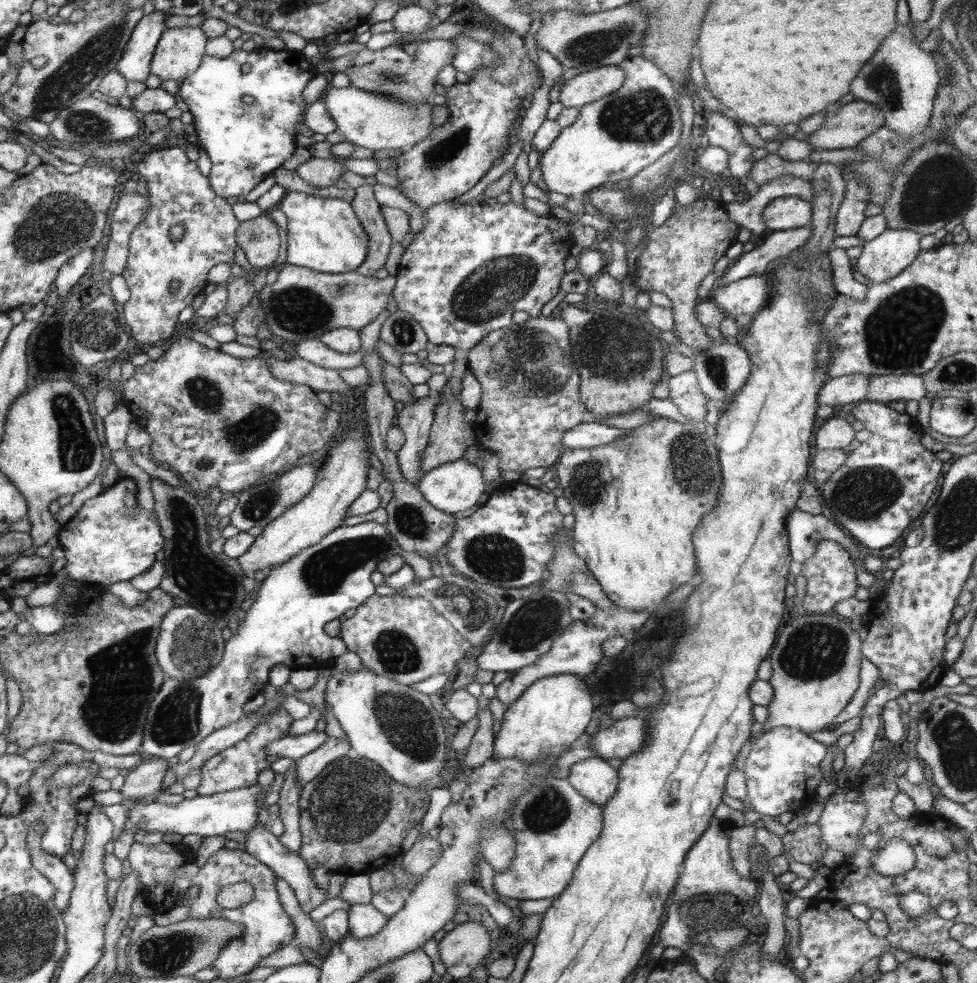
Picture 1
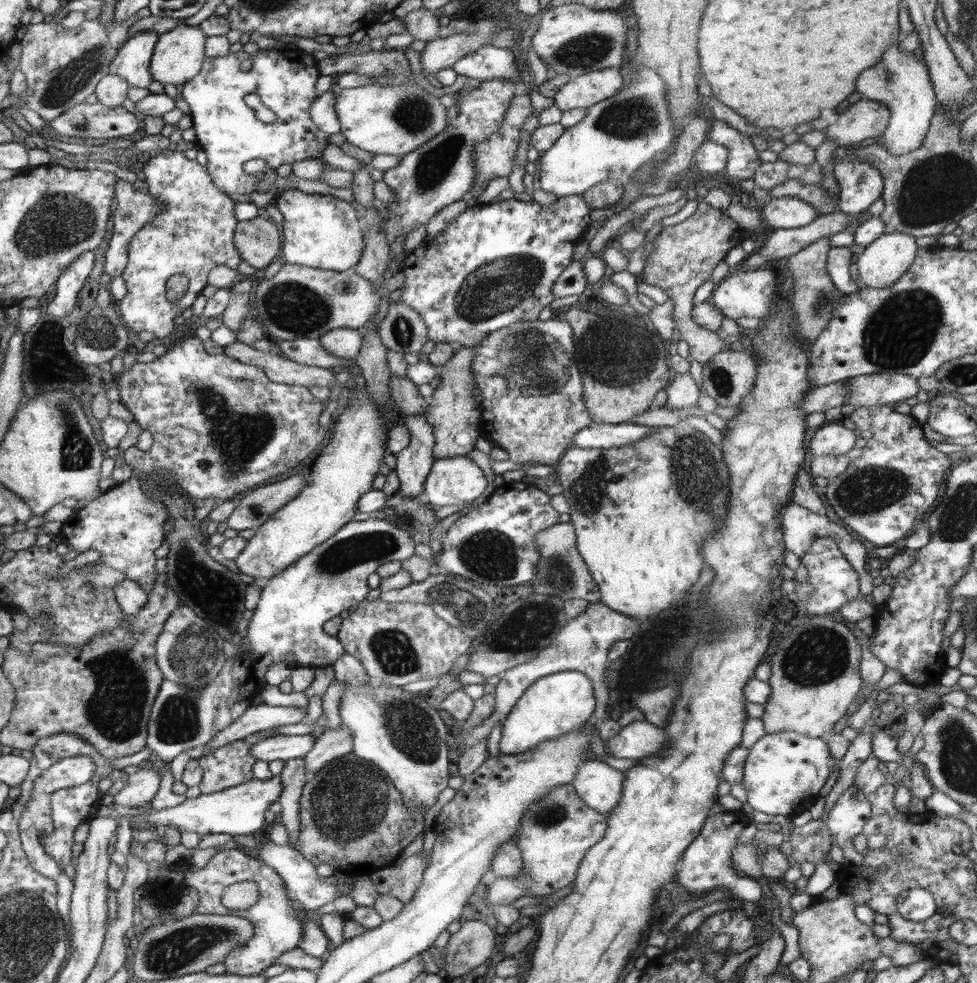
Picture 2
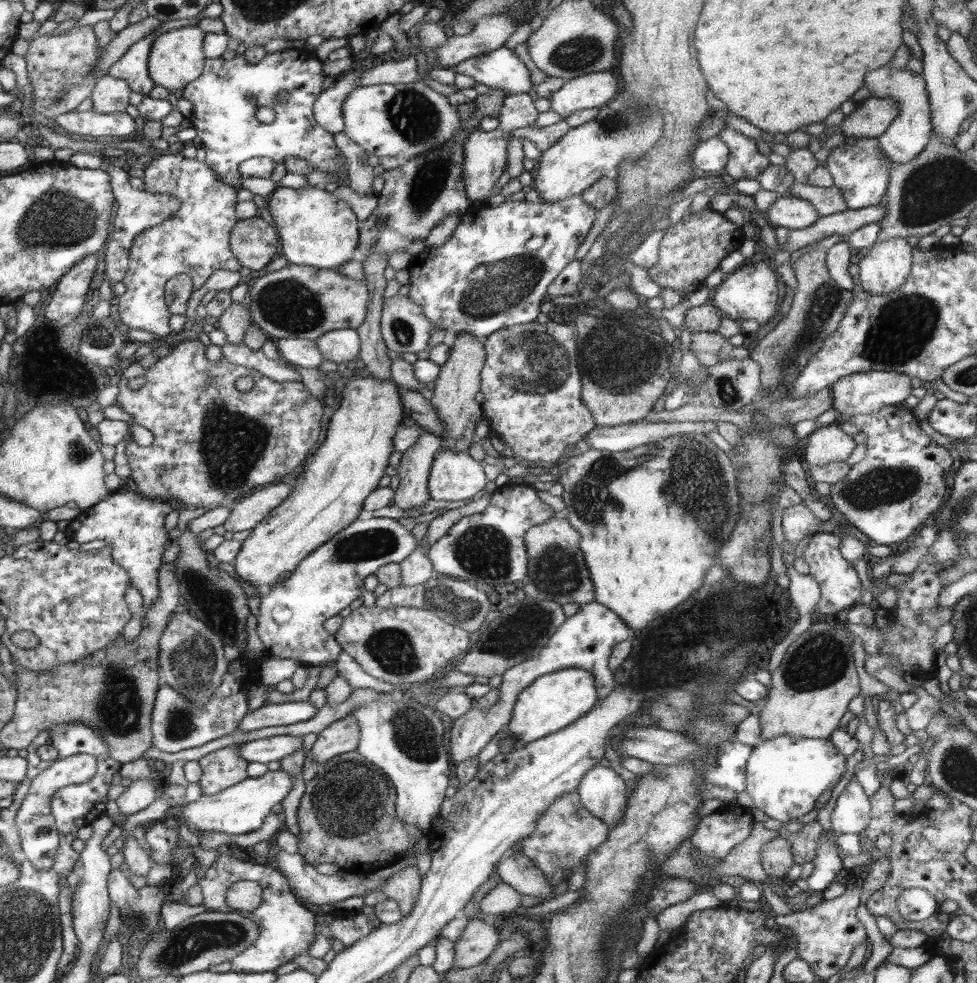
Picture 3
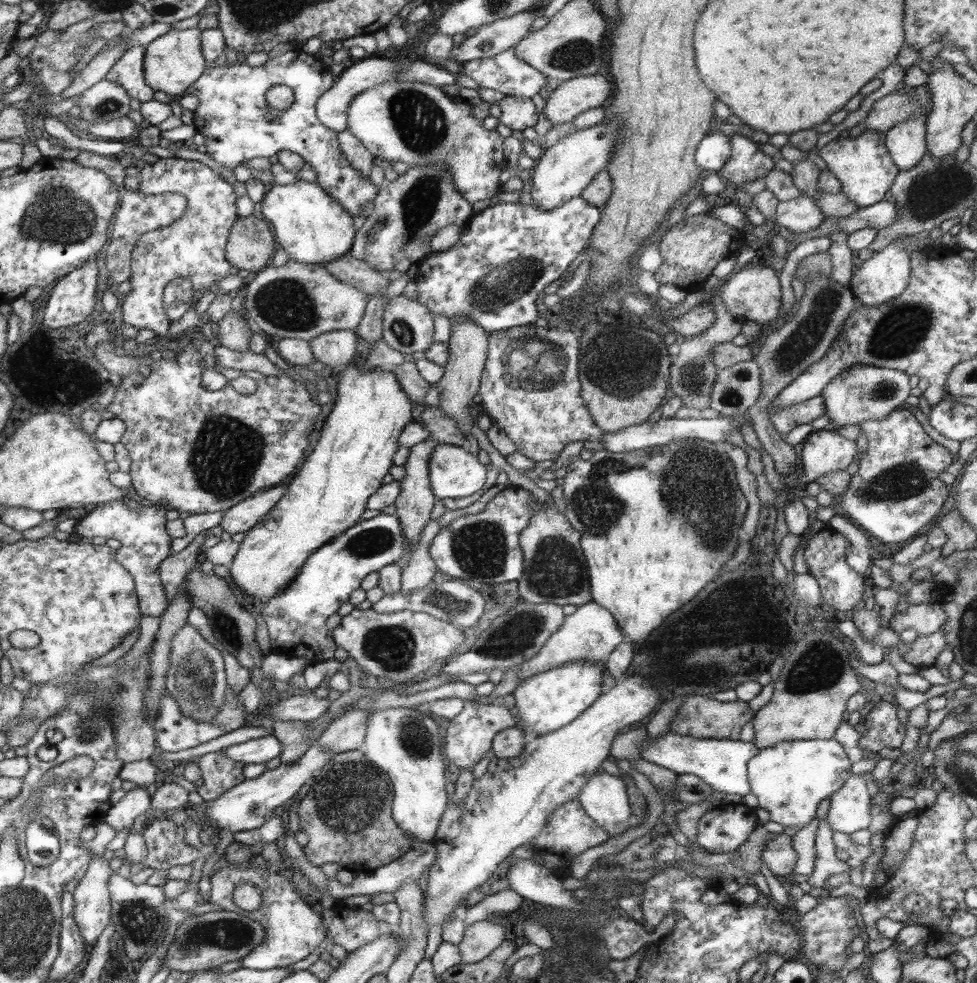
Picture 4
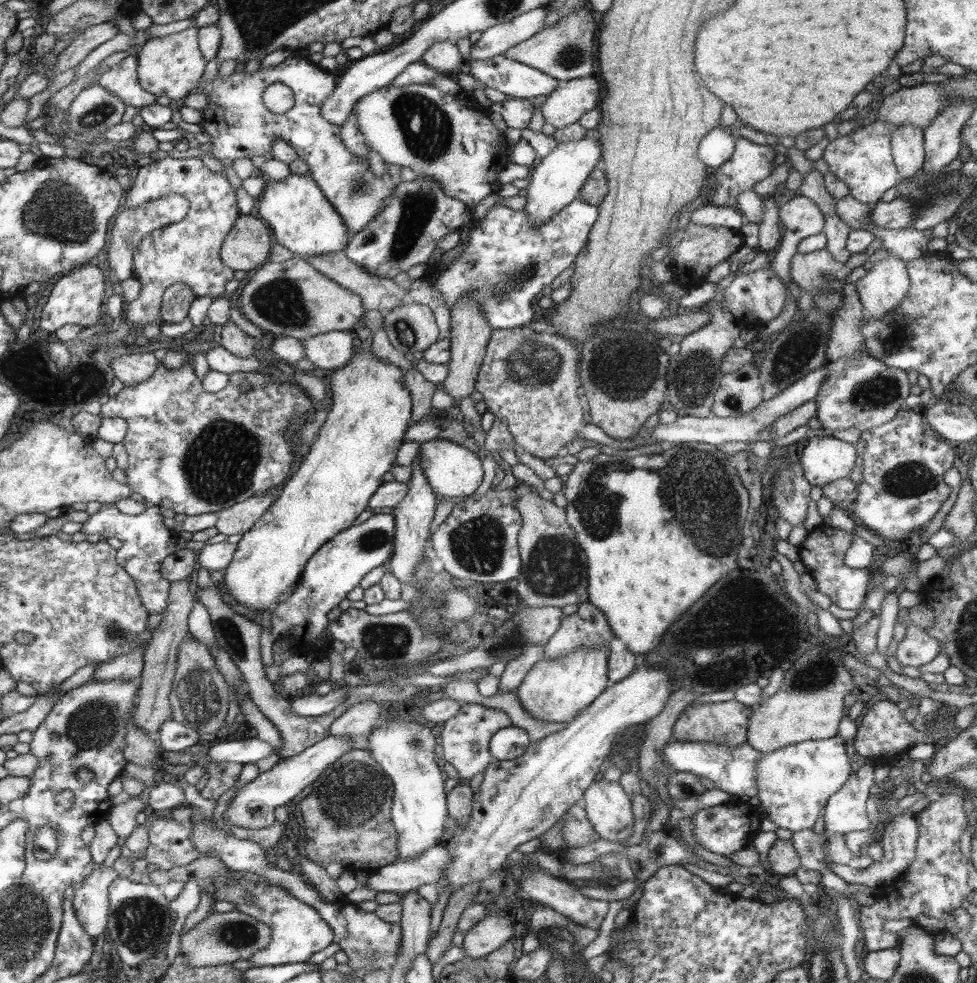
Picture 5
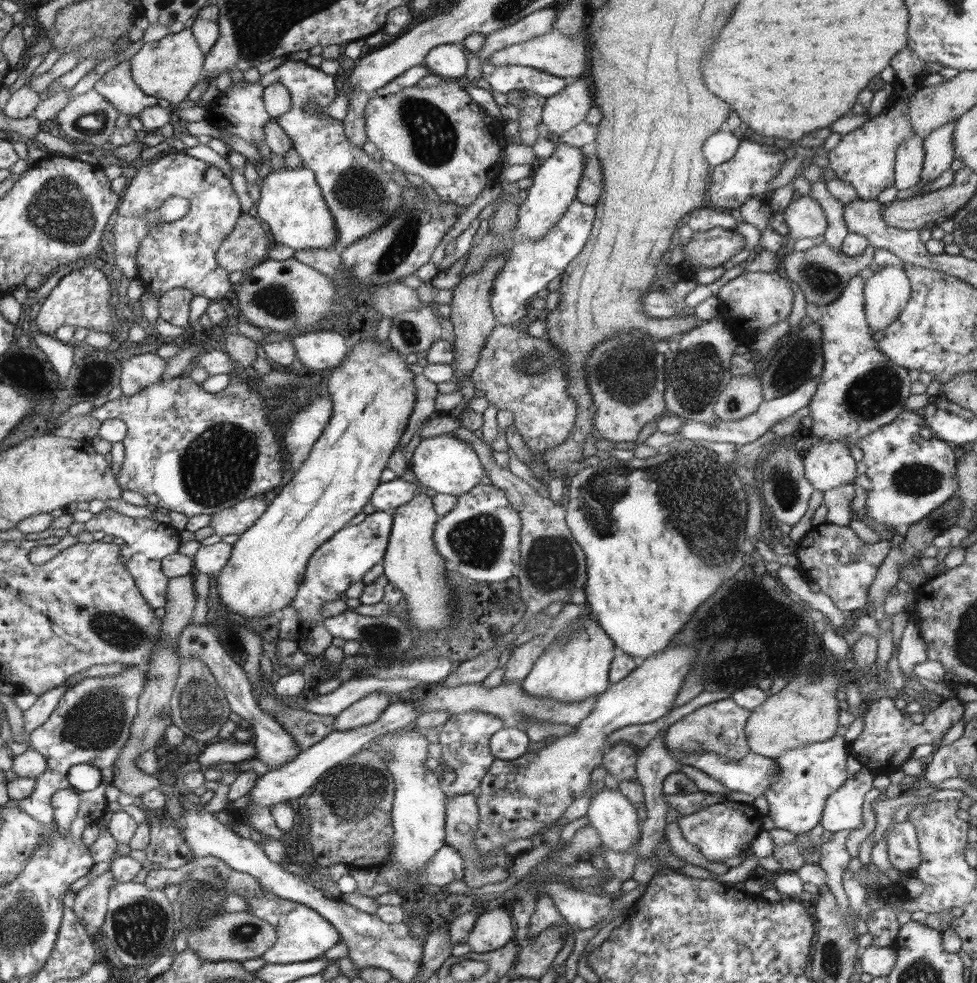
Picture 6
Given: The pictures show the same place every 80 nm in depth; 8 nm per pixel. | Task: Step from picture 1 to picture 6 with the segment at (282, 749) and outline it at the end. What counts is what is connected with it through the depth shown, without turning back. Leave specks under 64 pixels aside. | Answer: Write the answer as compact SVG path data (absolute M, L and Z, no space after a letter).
M217 740L203 746L196 762L200 766L211 768L221 763L238 763L254 759L256 753L255 744L252 741L230 743Z

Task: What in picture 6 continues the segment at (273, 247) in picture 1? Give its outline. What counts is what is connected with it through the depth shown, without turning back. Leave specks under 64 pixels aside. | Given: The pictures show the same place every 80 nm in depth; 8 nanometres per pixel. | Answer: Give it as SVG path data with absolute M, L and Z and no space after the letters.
M245 212L236 222L236 227L220 245L216 258L228 272L238 272L255 267L266 260L268 248L272 244L272 233L264 228L256 218Z

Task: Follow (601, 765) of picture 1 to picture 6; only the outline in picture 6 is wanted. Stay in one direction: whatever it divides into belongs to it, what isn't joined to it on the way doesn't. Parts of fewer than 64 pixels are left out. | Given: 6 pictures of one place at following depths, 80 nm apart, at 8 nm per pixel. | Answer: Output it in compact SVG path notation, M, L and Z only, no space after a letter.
M595 785L587 816L598 832L601 844L614 852L634 848L641 835L636 806L619 789Z

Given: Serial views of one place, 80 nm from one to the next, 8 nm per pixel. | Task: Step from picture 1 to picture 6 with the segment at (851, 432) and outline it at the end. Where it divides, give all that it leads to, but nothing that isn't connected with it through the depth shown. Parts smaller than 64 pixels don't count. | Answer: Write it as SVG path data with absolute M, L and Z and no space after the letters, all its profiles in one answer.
M810 441L803 445L805 478L815 490L824 493L846 484L854 484L858 475L850 448L842 443Z

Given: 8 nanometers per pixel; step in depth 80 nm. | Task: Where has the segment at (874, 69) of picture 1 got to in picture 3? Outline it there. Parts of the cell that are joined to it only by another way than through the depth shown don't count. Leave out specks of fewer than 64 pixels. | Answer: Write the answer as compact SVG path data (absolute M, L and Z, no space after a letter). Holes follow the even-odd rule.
M882 66L880 70L874 70L866 76L866 88L870 88L872 96L878 98L893 98L897 104L899 113L892 124L878 137L881 150L894 162L908 164L916 158L929 143L931 134L931 110L928 102L928 93L924 85L923 75L916 75L903 69L890 70L888 66ZM892 72L892 74L890 74Z

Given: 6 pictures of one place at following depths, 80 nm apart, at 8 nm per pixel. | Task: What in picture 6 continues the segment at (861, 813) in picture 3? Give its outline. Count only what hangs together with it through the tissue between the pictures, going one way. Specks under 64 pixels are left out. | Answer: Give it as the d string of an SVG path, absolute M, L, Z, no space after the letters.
M863 766L856 776L849 776L842 786L826 799L821 825L830 832L856 830L864 825L862 803L866 793L873 790L872 781L878 775Z

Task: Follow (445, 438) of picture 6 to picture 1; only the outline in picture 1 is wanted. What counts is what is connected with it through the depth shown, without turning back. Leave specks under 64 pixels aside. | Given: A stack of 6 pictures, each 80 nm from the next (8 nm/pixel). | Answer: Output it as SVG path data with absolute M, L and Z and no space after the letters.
M460 459L428 471L418 489L427 502L453 515L478 504L488 485L478 466Z

